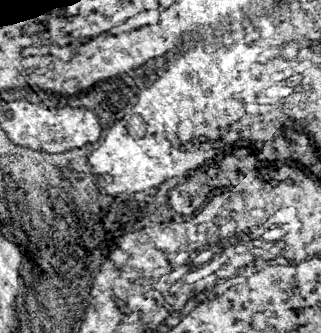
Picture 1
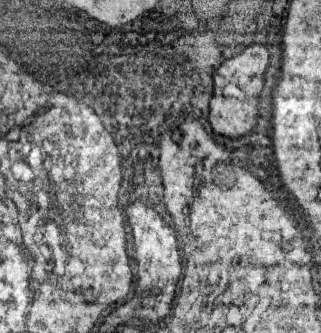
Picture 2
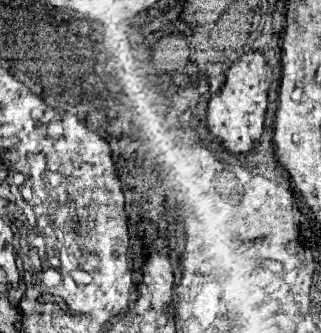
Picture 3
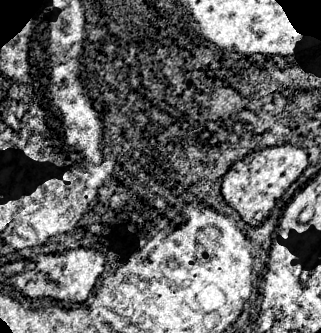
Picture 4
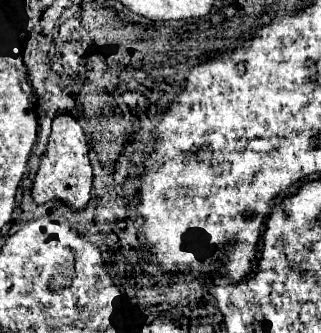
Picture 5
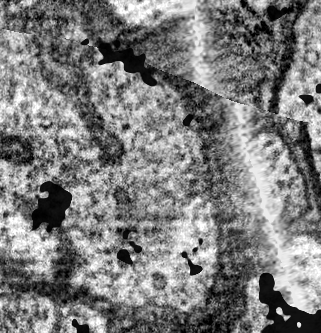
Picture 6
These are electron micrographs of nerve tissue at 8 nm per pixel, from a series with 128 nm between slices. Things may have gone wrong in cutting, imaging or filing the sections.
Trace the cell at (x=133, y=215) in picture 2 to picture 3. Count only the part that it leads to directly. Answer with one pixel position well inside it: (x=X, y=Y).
(x=151, y=322)

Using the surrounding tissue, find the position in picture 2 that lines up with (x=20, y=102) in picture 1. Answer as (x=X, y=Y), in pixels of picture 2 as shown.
(x=262, y=52)

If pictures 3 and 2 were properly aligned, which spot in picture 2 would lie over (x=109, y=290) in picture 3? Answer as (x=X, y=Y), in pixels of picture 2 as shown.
(x=106, y=283)

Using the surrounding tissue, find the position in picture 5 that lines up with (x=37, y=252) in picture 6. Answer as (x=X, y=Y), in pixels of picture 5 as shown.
(x=300, y=242)

